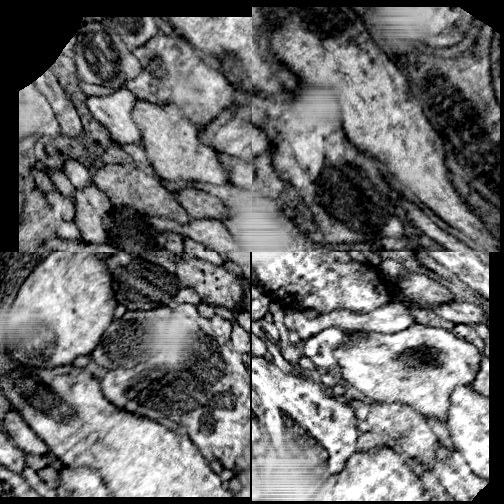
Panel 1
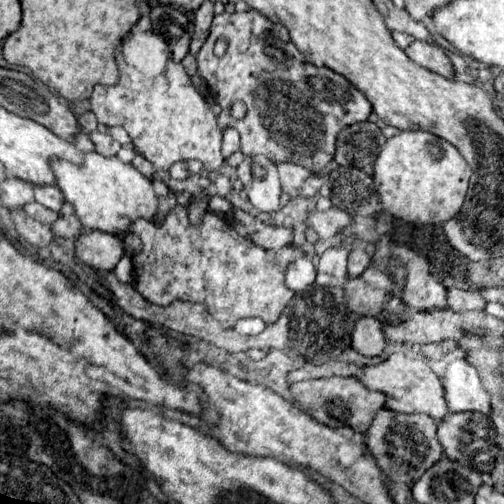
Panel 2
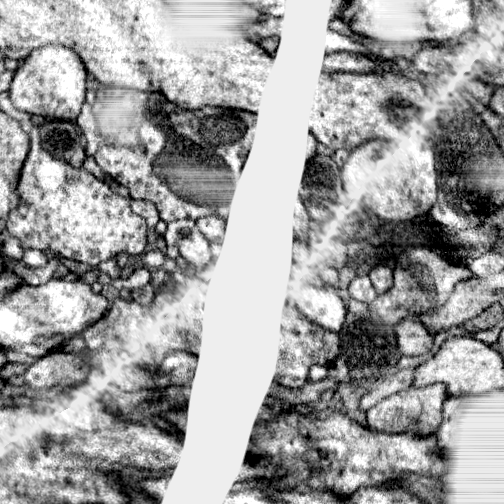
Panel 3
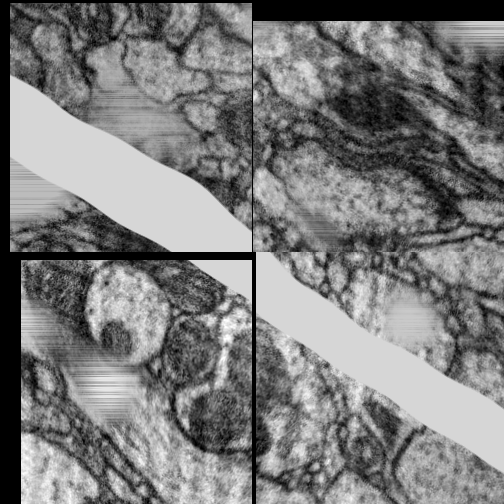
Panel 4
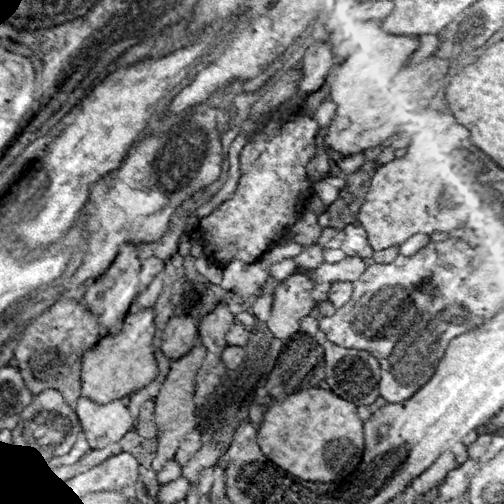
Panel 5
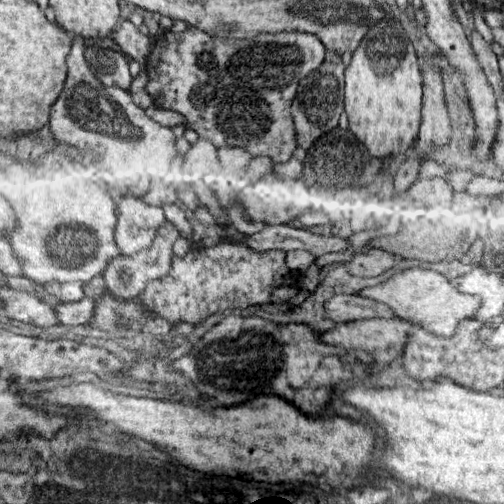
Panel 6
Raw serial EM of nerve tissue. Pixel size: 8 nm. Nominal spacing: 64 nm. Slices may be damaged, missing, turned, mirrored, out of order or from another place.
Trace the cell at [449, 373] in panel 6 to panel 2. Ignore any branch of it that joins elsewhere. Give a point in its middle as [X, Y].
[405, 446]

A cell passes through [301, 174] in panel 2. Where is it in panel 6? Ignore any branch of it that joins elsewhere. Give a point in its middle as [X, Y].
[233, 159]

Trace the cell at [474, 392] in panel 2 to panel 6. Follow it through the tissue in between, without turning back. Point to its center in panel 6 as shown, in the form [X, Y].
[495, 288]

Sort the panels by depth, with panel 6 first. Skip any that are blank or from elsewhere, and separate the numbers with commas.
6, 1, 5, 4, 3, 2

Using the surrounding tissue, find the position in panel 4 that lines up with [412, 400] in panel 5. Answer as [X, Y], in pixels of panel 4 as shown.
[178, 435]

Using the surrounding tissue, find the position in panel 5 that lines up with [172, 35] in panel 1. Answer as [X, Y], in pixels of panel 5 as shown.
[17, 349]

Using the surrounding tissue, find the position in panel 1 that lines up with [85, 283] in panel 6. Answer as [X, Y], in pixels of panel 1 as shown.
[444, 331]

